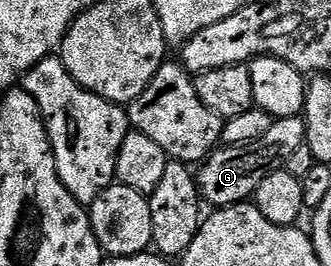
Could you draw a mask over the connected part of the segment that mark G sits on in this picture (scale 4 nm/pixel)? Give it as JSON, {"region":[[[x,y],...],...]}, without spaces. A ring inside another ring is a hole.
{"region":[[[285,117],[274,120],[269,129],[254,143],[220,145],[203,160],[197,171],[199,194],[204,204],[212,203],[212,208],[232,207],[248,202],[255,194],[255,187],[269,173],[286,168],[289,157],[297,153],[307,142],[305,121],[301,117]]]}

